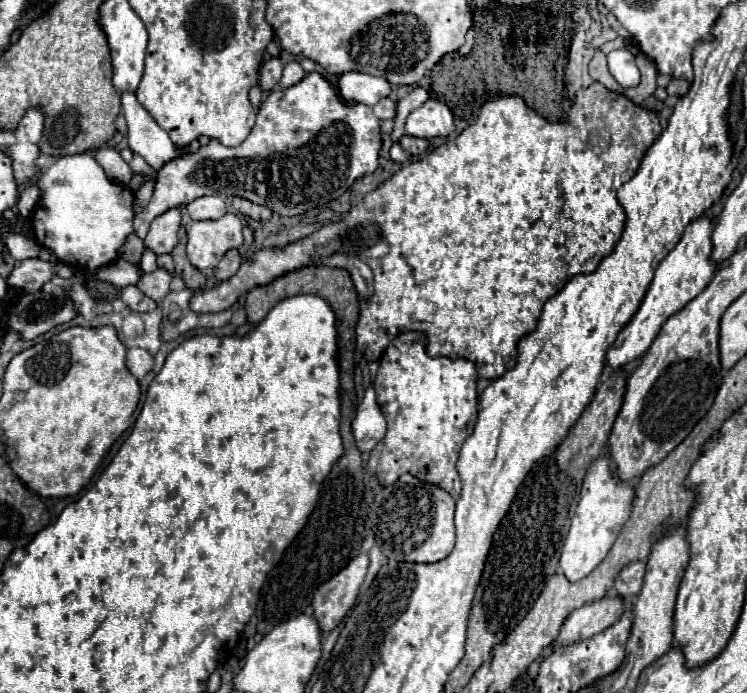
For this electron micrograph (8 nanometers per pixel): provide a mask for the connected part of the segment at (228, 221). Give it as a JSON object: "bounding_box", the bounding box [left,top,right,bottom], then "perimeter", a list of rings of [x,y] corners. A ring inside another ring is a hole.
{"bounding_box":[187,214,243,272],"perimeter":[[[225,214],[219,220],[193,222],[187,228],[187,256],[201,272],[213,270],[229,248],[243,244],[243,224],[235,214]]]}

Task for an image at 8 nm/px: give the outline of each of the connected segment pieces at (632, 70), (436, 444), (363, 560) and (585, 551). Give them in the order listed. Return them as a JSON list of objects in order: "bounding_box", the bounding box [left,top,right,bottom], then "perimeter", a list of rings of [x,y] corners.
[{"bounding_box":[607,50,639,88],"perimeter":[[[613,50],[607,54],[607,62],[609,62],[609,72],[623,88],[631,88],[639,84],[639,70],[635,66],[635,58],[631,52]]]},{"bounding_box":[367,332,477,498],"perimeter":[[[405,332],[399,334],[383,352],[379,360],[379,372],[375,376],[375,392],[377,404],[387,420],[387,434],[385,438],[371,450],[367,468],[371,474],[379,478],[383,486],[393,484],[403,474],[413,474],[429,484],[437,484],[447,490],[453,498],[461,494],[461,480],[457,476],[457,456],[465,436],[473,432],[473,424],[477,424],[477,372],[475,364],[465,358],[431,358],[425,350],[427,340],[419,332]]]},{"bounding_box":[313,556,369,634],"perimeter":[[[357,556],[329,582],[317,588],[313,596],[313,618],[321,634],[329,634],[355,604],[359,586],[363,584],[369,560],[367,556]]]},{"bounding_box":[559,456,635,582],"perimeter":[[[607,456],[595,460],[589,466],[587,476],[583,480],[581,500],[577,504],[575,516],[571,518],[571,528],[569,528],[569,534],[565,538],[561,558],[559,558],[559,568],[569,582],[583,580],[607,556],[609,548],[613,546],[613,542],[621,530],[621,526],[629,518],[633,494],[635,494],[633,484],[619,482],[615,476],[611,476]]]}]

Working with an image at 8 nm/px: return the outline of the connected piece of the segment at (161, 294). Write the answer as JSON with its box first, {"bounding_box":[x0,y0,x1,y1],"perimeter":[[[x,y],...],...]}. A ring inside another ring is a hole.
{"bounding_box":[137,268,171,302],"perimeter":[[[157,268],[155,272],[151,274],[143,274],[137,282],[137,288],[149,296],[151,300],[159,302],[167,296],[169,292],[169,282],[171,282],[171,274],[165,270],[165,268]]]}

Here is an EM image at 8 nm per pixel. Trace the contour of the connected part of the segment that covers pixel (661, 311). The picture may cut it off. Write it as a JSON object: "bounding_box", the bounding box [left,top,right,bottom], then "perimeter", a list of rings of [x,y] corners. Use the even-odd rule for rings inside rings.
{"bounding_box":[605,216,717,370],"perimeter":[[[705,216],[697,218],[695,222],[691,222],[685,228],[685,234],[683,234],[681,242],[665,256],[665,260],[655,270],[655,278],[653,278],[639,310],[621,328],[621,332],[617,334],[617,340],[609,346],[607,356],[605,356],[609,368],[617,370],[617,368],[633,362],[635,358],[643,356],[647,352],[647,348],[651,346],[651,342],[655,340],[661,324],[669,316],[673,316],[675,312],[683,310],[687,302],[691,302],[693,298],[697,298],[703,292],[703,288],[709,284],[713,274],[717,272],[717,266],[709,260],[709,254],[711,254],[711,248],[713,248],[711,232],[713,232],[713,224]]]}

